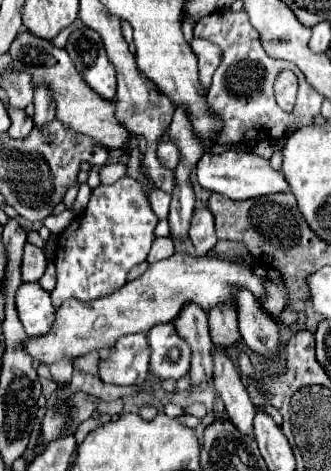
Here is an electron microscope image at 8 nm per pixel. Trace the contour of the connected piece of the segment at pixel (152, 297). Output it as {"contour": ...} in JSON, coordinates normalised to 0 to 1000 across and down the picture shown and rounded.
{"contour":[[[535,531],[517,548],[456,561],[426,582],[426,590],[384,599],[341,624],[275,641],[190,641],[172,658],[172,692],[160,692],[136,718],[94,718],[76,743],[88,743],[88,752],[100,752],[100,760],[130,773],[160,773],[184,760],[227,764],[275,743],[299,743],[311,735],[335,739],[341,726],[378,709],[444,709],[468,688],[523,684],[559,645],[595,645],[631,662],[662,645],[710,641],[710,611],[746,611],[764,620],[776,645],[789,658],[801,658],[801,607],[764,569],[740,569],[722,556],[674,552],[644,539],[577,544],[553,531]]]}

